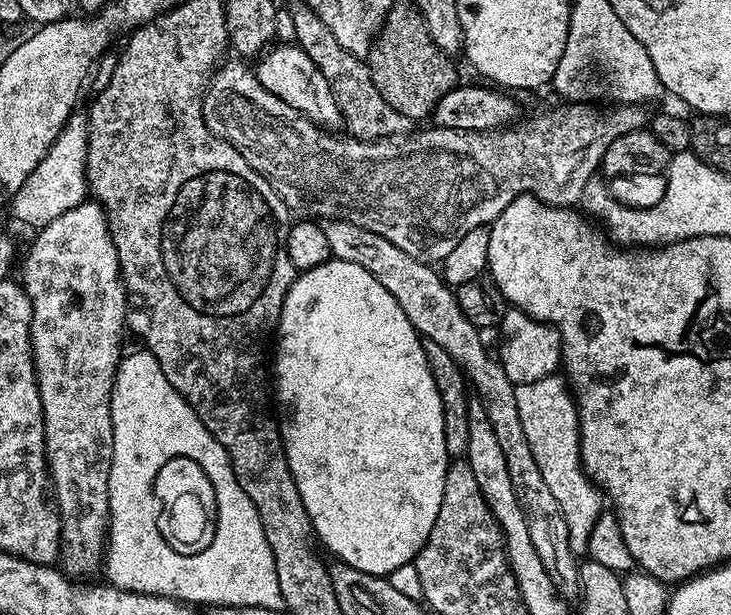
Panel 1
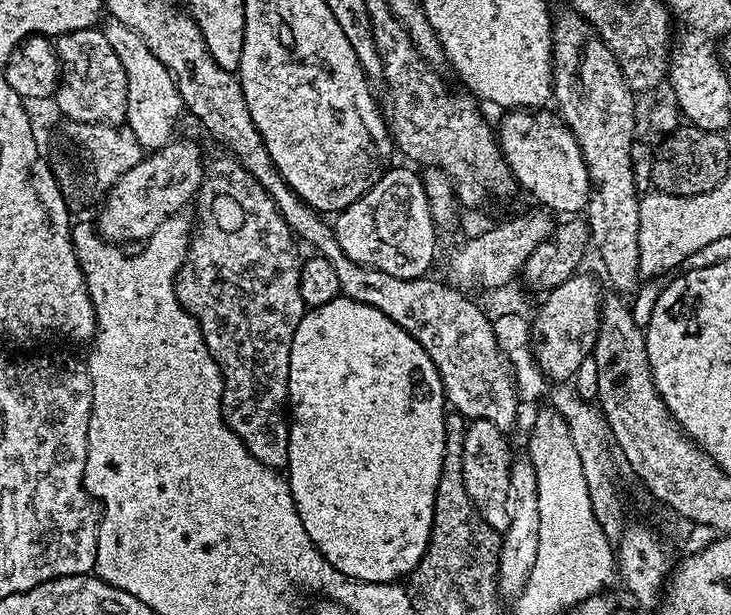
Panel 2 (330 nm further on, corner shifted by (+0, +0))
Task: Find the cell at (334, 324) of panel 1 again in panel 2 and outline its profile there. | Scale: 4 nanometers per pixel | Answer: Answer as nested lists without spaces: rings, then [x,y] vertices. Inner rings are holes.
[[[337,298],[326,306],[305,311],[298,330],[294,330],[294,342],[290,346],[290,374],[288,375],[288,402],[290,405],[290,446],[286,479],[292,489],[298,514],[306,526],[306,534],[318,546],[318,550],[343,576],[354,580],[386,584],[407,577],[418,566],[432,533],[434,518],[434,494],[442,470],[444,457],[444,413],[446,401],[444,387],[434,362],[422,350],[422,346],[402,326],[398,326],[382,310],[366,306],[357,300]]]

